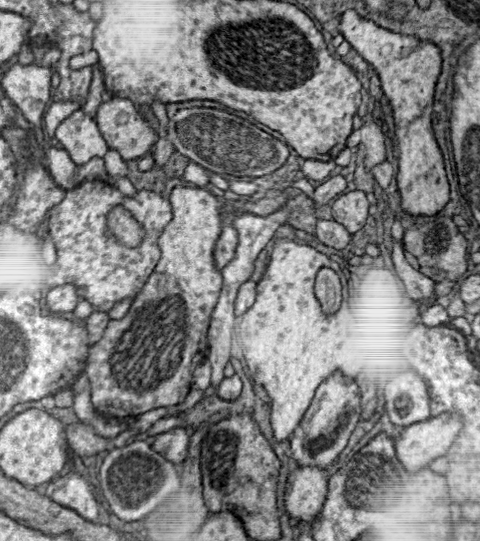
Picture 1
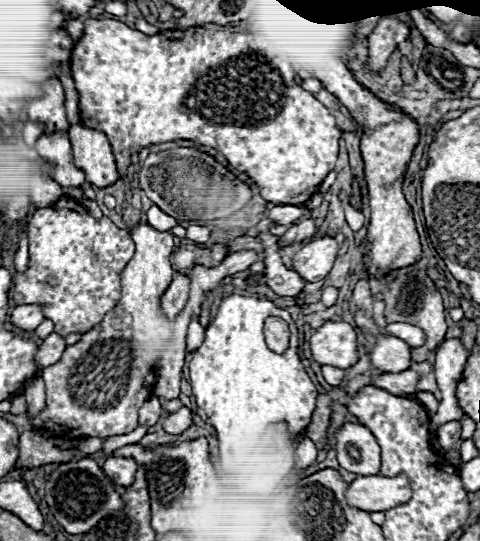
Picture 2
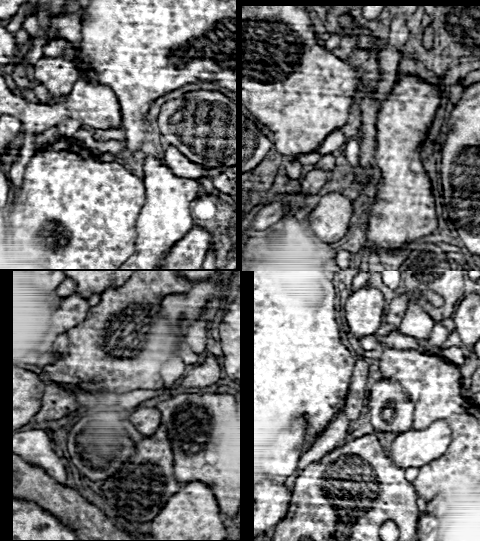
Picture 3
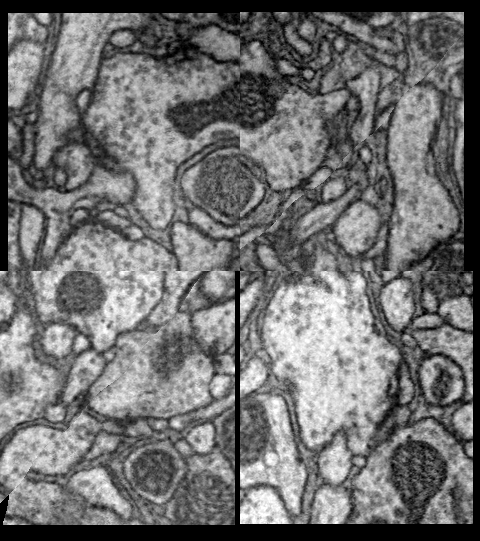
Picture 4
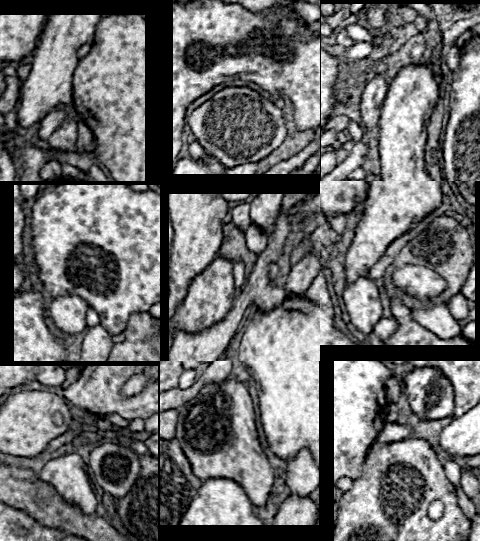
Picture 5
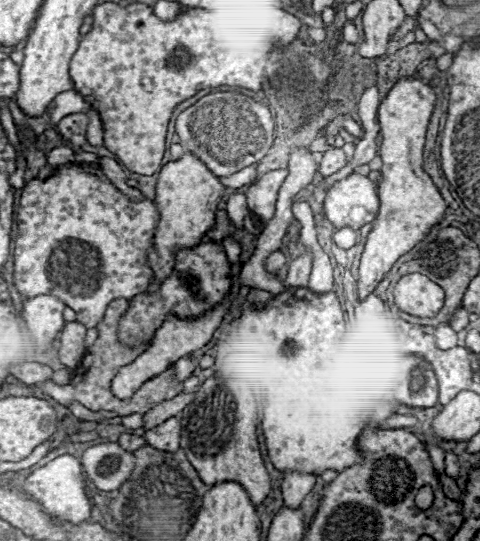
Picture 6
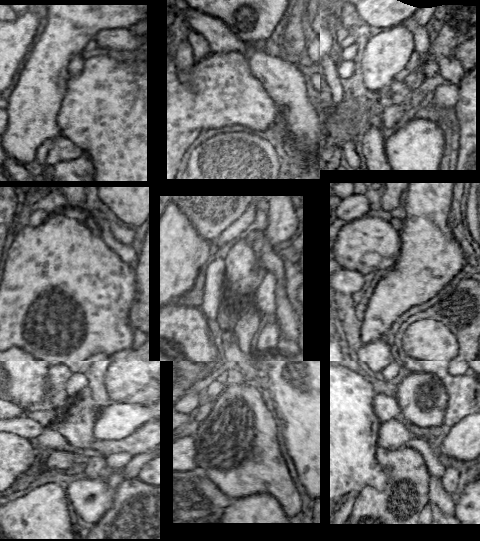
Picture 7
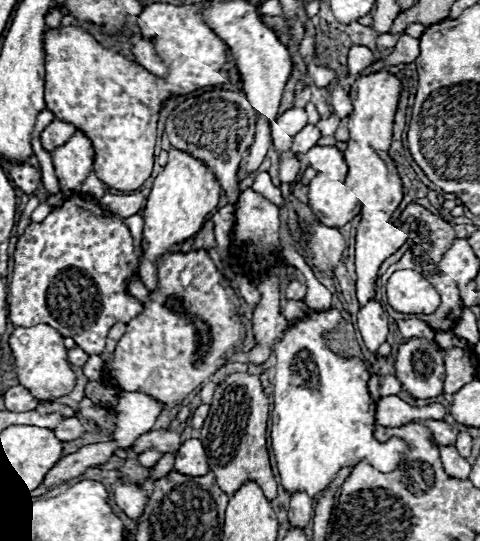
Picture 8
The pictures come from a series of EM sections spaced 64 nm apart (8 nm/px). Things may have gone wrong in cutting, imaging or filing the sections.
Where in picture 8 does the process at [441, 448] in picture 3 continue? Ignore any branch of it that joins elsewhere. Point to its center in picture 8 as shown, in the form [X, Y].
[477, 402]

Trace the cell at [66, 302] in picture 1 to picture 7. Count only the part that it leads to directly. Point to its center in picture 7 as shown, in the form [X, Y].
[25, 362]

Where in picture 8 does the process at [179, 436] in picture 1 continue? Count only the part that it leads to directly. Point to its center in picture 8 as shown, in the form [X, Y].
[191, 460]

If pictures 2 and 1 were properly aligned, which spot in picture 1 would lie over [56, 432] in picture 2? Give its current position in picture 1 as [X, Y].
[103, 417]

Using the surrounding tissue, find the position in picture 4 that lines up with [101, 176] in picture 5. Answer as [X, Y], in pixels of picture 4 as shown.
[126, 218]

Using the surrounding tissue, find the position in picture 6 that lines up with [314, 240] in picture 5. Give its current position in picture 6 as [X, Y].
[315, 227]

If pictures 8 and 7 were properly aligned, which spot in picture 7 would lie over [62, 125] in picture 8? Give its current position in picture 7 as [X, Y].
[71, 145]

